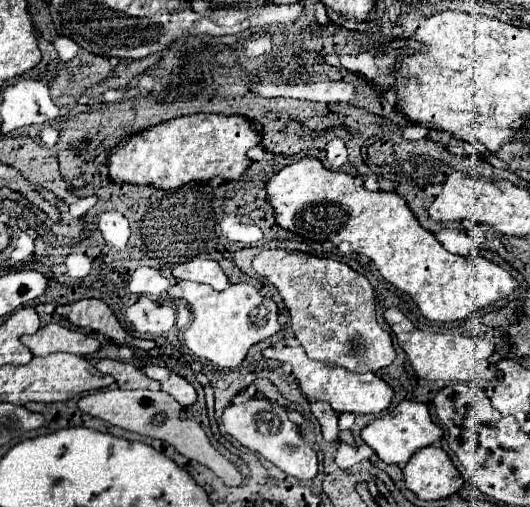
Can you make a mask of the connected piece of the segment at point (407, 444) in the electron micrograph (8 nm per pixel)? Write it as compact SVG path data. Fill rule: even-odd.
M401 401L391 413L379 419L373 419L361 431L361 439L379 455L379 459L385 463L395 463L395 465L405 465L415 451L429 447L441 437L443 437L443 429L431 421L427 405L417 401Z

